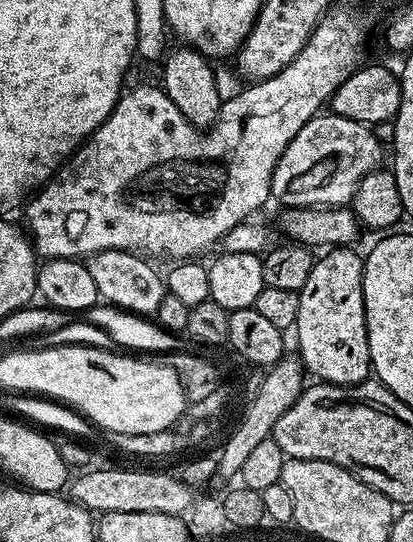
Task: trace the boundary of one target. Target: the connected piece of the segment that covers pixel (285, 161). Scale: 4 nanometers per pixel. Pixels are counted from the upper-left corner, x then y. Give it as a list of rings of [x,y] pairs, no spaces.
[[[319,114],[312,117],[304,126],[304,130],[300,130],[300,134],[296,134],[296,138],[292,138],[292,142],[288,142],[288,150],[284,150],[284,154],[280,158],[280,162],[276,162],[276,170],[270,179],[270,195],[276,201],[279,200],[279,205],[288,208],[332,208],[335,206],[346,206],[351,203],[356,194],[356,190],[360,186],[360,182],[365,179],[370,172],[375,171],[379,167],[378,164],[382,160],[382,144],[374,137],[375,129],[373,127],[358,124],[352,118],[344,118],[333,114]]]

